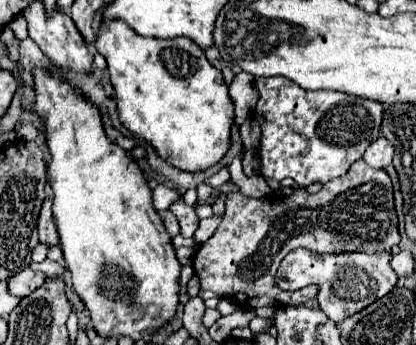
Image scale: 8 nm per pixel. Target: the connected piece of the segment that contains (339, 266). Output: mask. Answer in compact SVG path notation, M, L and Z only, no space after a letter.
M294 249L290 251L276 273L276 285L284 291L298 291L306 285L318 285L318 305L320 309L334 321L342 321L350 317L352 313L364 309L372 301L378 301L380 297L388 295L396 281L398 275L390 267L390 257L392 251L384 253L312 253L308 249Z

